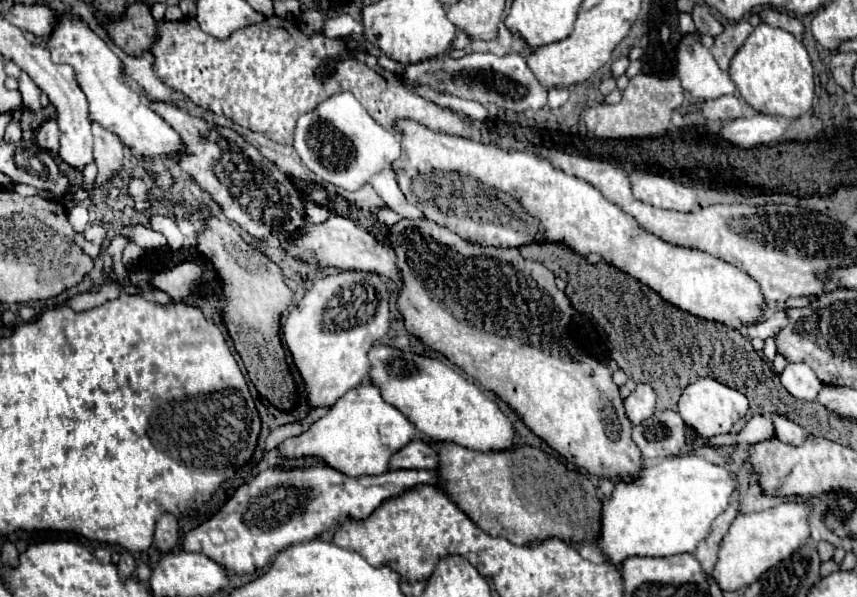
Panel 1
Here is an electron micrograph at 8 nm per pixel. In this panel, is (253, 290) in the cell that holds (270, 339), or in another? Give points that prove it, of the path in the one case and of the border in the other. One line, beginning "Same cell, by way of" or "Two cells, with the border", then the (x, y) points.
Same cell, by way of (261, 315)

